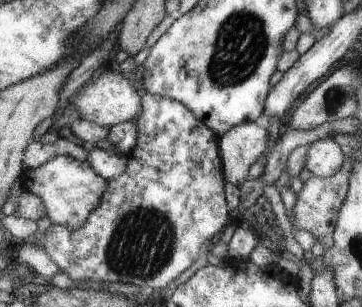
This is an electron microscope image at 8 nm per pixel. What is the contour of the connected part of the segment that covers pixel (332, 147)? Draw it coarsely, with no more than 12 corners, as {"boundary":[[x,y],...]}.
{"boundary":[[331,137],[309,145],[306,167],[329,178],[346,162],[346,149]]}

